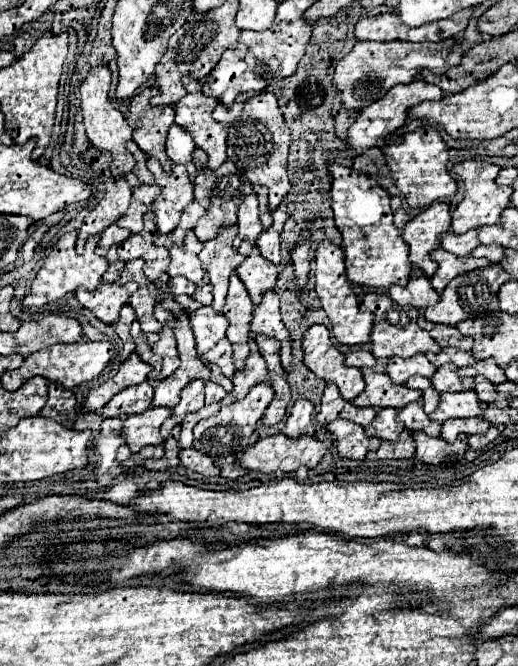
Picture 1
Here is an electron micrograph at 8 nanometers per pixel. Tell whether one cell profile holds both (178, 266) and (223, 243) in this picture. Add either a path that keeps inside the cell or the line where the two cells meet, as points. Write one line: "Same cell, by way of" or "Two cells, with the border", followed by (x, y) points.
Two cells, with the border (204, 242), (204, 247), (202, 248), (202, 251), (198, 254), (198, 256), (201, 260), (203, 269), (205, 269), (205, 271), (207, 272), (207, 281)

